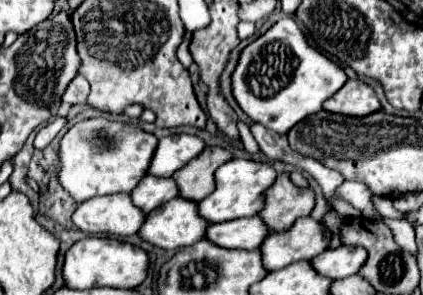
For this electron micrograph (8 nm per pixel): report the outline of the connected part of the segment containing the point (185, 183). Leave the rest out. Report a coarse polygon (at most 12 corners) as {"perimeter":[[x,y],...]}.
{"perimeter":[[204,148],[172,174],[178,196],[194,202],[214,190],[214,170],[232,154]]}

